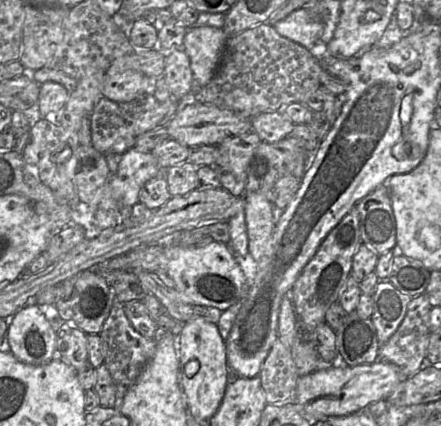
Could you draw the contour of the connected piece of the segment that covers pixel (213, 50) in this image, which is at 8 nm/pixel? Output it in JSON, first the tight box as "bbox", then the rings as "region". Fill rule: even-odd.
{"bbox":[182,28,227,86],"region":[[[188,28],[182,48],[190,59],[193,77],[201,86],[206,86],[215,75],[227,40],[222,28]]]}

